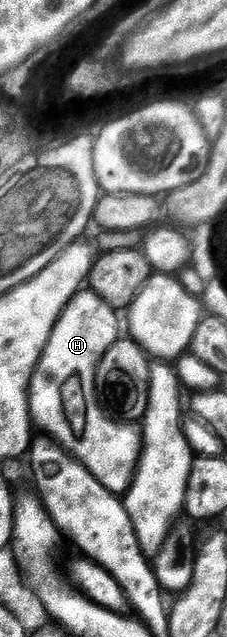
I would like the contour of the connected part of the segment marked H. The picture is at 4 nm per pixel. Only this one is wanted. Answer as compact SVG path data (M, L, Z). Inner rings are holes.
M89 291L76 294L66 304L66 310L60 315L41 357L38 358L38 368L30 381L30 416L33 424L42 428L39 430L43 434L55 438L109 493L124 495L130 490L134 472L138 469L138 460L142 458L142 434L133 424L123 423L113 416L106 417L107 410L100 404L94 392L94 371L108 347L120 340L118 317L119 314L112 307L108 307L104 299Z

